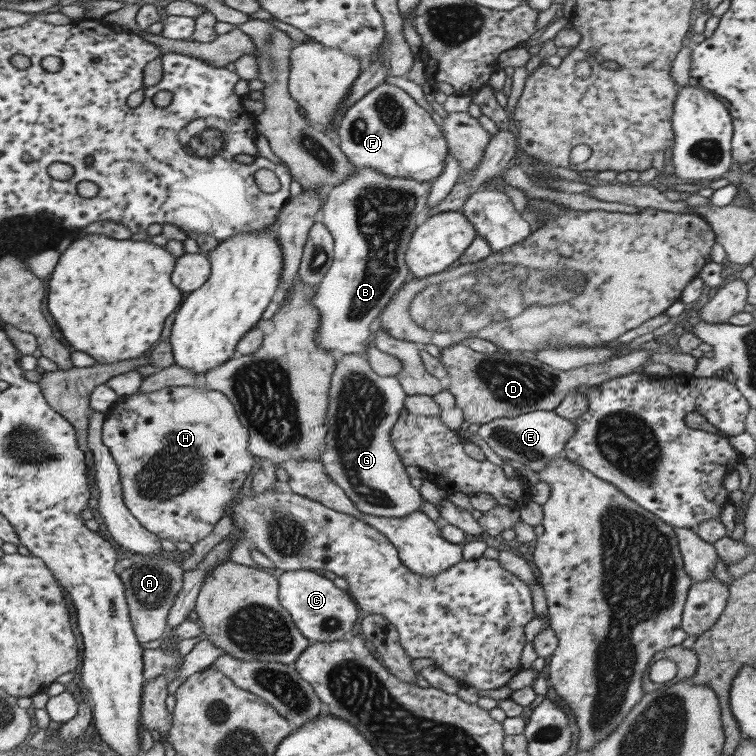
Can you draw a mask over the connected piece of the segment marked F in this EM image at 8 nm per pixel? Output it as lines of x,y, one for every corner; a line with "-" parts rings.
385,81
357,99
335,128
337,145
353,168
367,166
387,177
431,181
440,176
448,146
439,126
407,91

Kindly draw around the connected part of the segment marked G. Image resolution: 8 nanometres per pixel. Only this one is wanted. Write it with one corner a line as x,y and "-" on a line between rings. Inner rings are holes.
363,354
335,359
326,397
324,448
319,453
324,471
362,514
402,518
419,513
424,499
409,483
404,464
390,444
391,428
406,398
400,383
395,377
379,377

